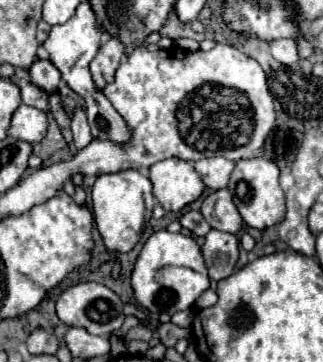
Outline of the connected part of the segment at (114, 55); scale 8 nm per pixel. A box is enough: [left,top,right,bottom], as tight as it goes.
[90,38,124,92]

